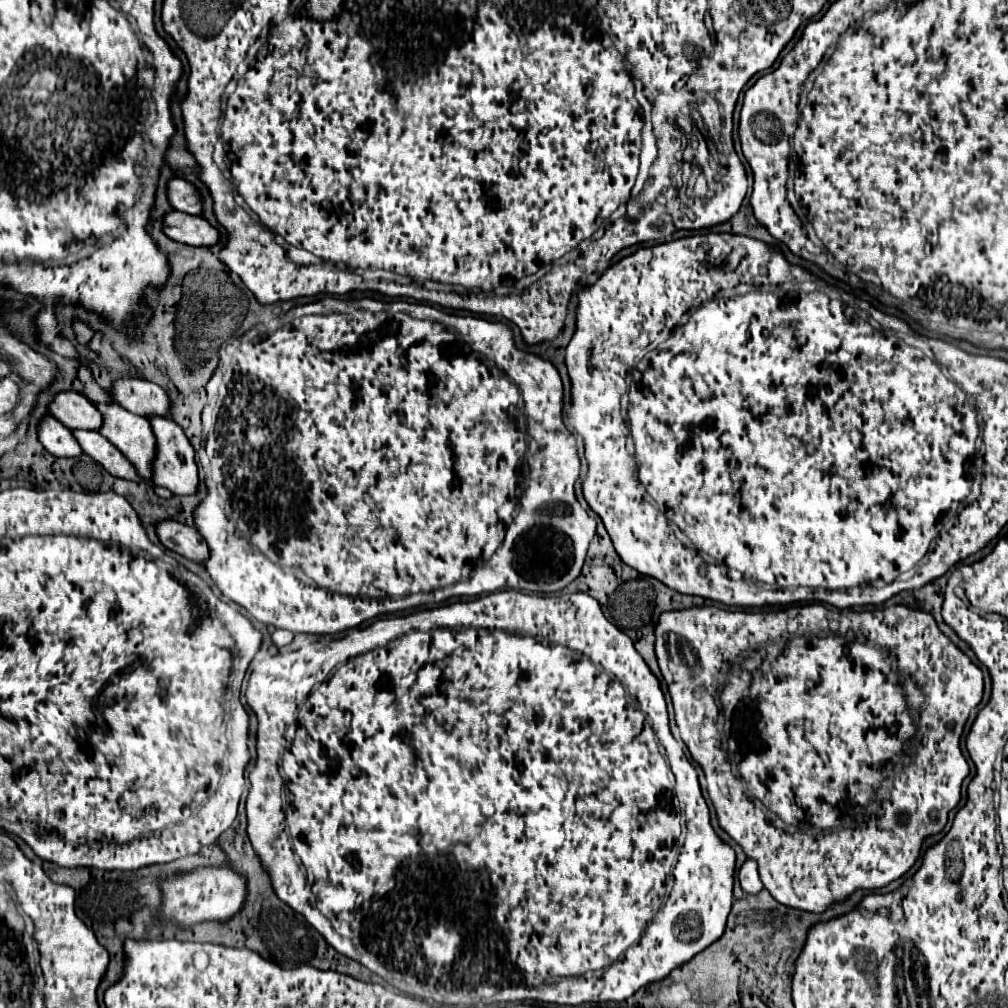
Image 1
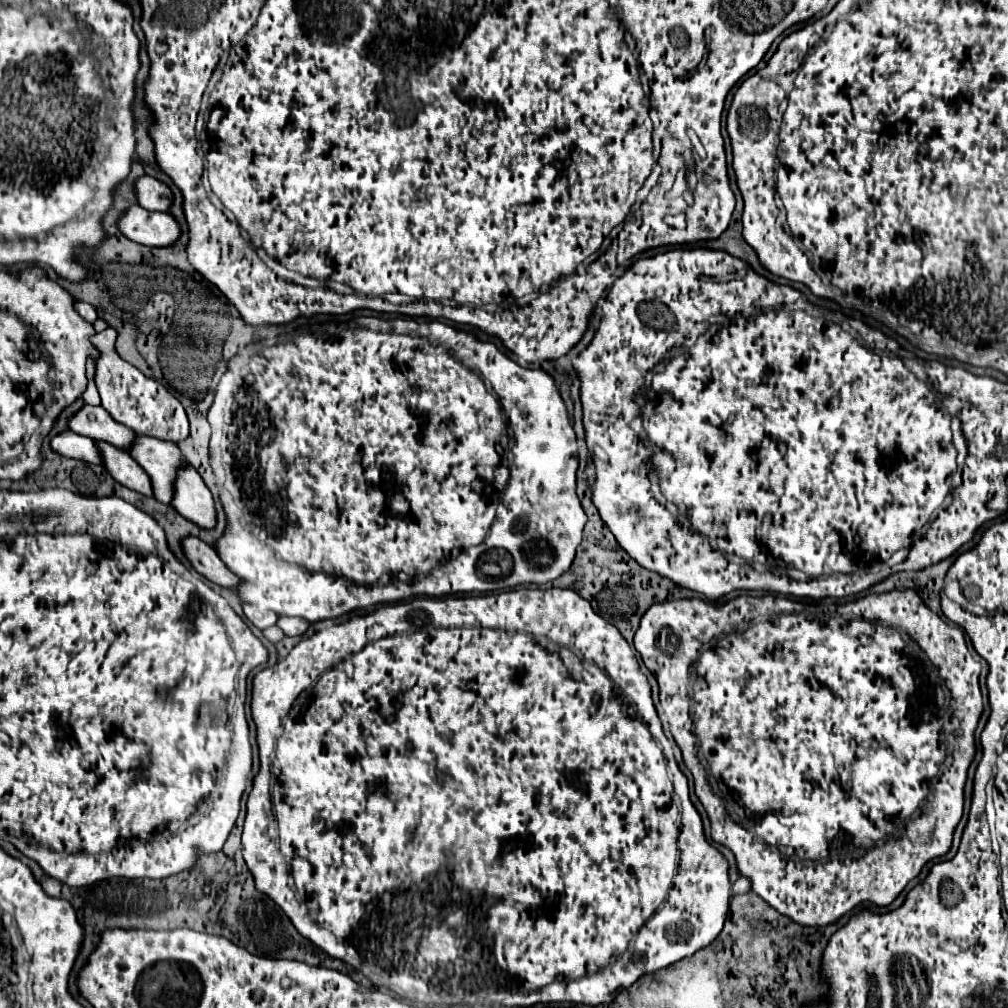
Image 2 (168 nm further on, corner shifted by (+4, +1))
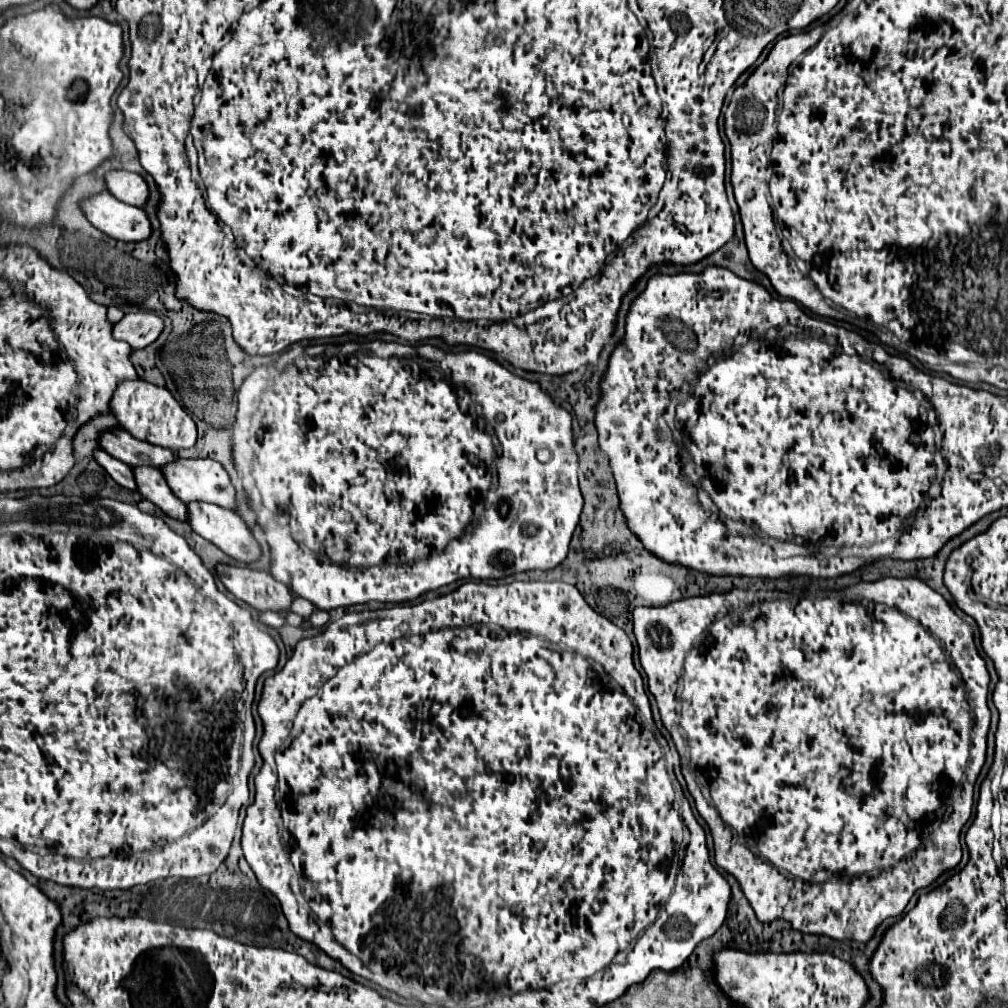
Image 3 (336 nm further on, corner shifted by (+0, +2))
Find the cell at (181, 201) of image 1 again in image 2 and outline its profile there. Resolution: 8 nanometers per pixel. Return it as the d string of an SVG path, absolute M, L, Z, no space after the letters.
M139 177L135 181L135 191L137 191L137 199L139 205L147 211L169 211L173 205L173 193L171 189L157 181L155 177Z

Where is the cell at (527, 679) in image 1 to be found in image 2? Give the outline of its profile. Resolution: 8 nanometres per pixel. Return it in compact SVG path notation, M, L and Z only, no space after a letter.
M519 589L519 591L502 591L491 595L467 595L464 597L415 598L407 603L381 605L379 609L353 617L347 623L331 625L315 635L297 643L291 653L275 663L259 671L253 677L253 699L251 699L251 715L257 725L257 743L261 755L261 769L253 777L253 789L247 799L247 817L243 827L243 857L249 869L255 869L255 885L261 893L271 897L291 919L295 929L303 933L303 937L311 939L315 945L323 947L325 953L353 965L365 977L369 977L375 985L389 987L399 997L409 999L413 1003L425 1005L465 1005L465 1007L481 1007L489 1003L499 1003L503 1007L531 1007L537 1003L585 1003L585 1005L601 1005L611 1003L619 989L631 987L643 975L665 969L683 957L693 955L701 947L707 947L721 933L727 911L731 885L727 879L729 863L727 859L705 839L703 821L693 805L688 787L688 779L680 770L673 752L671 742L665 736L661 719L653 705L651 685L647 677L641 673L633 649L623 639L619 629L599 617L591 603L583 599L571 589Z

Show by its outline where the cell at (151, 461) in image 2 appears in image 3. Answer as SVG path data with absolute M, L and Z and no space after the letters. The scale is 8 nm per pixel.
M179 458L179 464L171 464L171 468L163 468L163 474L167 476L167 484L171 486L175 496L179 500L183 500L185 504L197 500L197 502L217 504L227 510L237 510L237 492L231 484L231 478L229 478L227 470L215 460L201 460L201 458L199 460L183 460L183 458Z

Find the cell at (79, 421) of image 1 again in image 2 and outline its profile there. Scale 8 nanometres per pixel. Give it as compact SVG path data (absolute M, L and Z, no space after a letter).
M83 405L77 413L73 413L69 417L69 429L91 437L91 439L101 439L101 441L109 441L111 445L119 447L119 449L129 449L133 433L129 427L119 425L117 421L111 419L111 415L99 405L99 407L91 407L91 405Z

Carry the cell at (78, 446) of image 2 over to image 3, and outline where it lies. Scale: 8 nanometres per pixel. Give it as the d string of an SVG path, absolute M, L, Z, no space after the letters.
M105 450L101 452L95 452L95 458L99 460L99 464L109 472L109 476L121 484L123 488L129 488L129 490L137 490L137 484L135 484L135 476L133 476L133 468L127 466L125 462L119 462L117 458L109 456Z

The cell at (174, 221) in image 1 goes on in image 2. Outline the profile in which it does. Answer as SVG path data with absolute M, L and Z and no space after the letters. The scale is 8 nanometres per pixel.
M139 205L125 211L119 229L125 237L149 247L169 247L181 237L181 225L171 213L151 213Z

